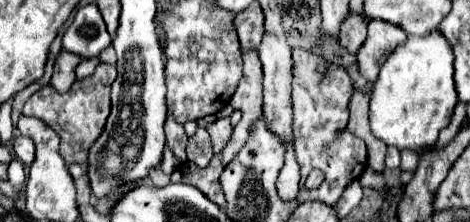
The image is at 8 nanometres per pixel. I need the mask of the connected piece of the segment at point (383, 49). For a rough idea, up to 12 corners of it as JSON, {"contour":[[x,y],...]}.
{"contour":[[371,19],[357,53],[361,77],[375,83],[381,65],[407,33]]}

